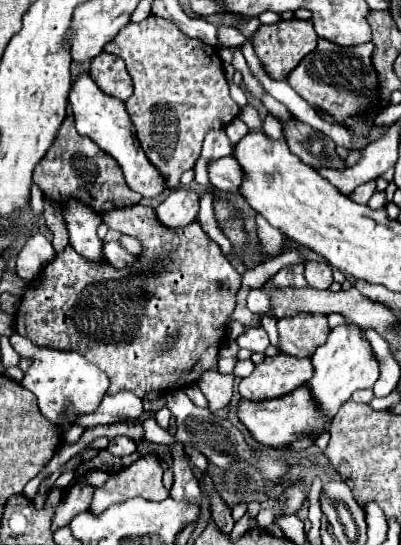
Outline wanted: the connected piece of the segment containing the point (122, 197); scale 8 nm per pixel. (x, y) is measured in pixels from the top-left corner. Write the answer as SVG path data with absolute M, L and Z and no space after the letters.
M73 114L63 120L53 146L43 162L37 166L33 180L43 196L47 196L57 206L65 206L67 202L77 200L89 206L95 214L105 214L109 210L135 206L141 202L141 196L123 182L123 172L119 170L119 164L109 154L103 154L103 150L99 150L99 146L91 142L91 138L77 134Z

